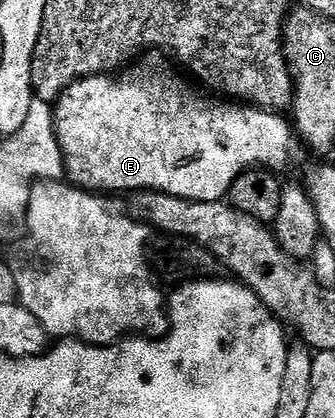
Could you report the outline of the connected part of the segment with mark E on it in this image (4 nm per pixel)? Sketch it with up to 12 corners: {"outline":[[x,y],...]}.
{"outline":[[148,54],[54,104],[67,179],[223,201],[283,115]]}

